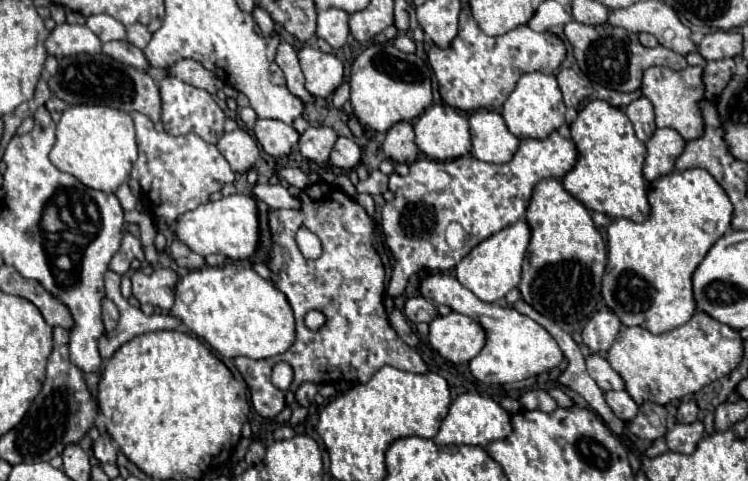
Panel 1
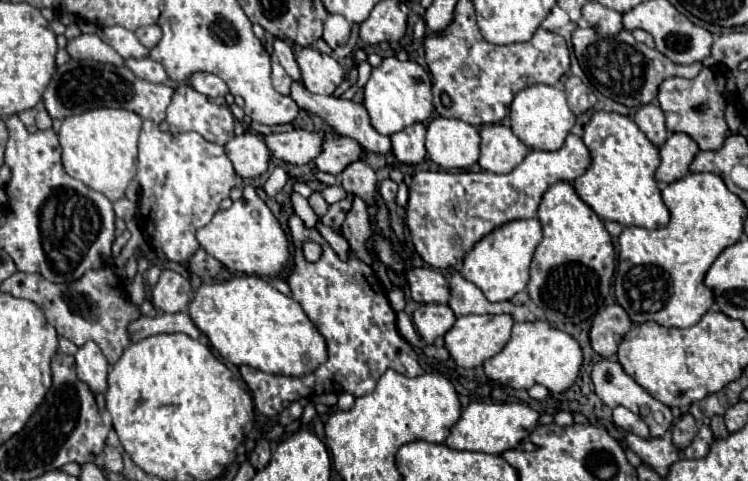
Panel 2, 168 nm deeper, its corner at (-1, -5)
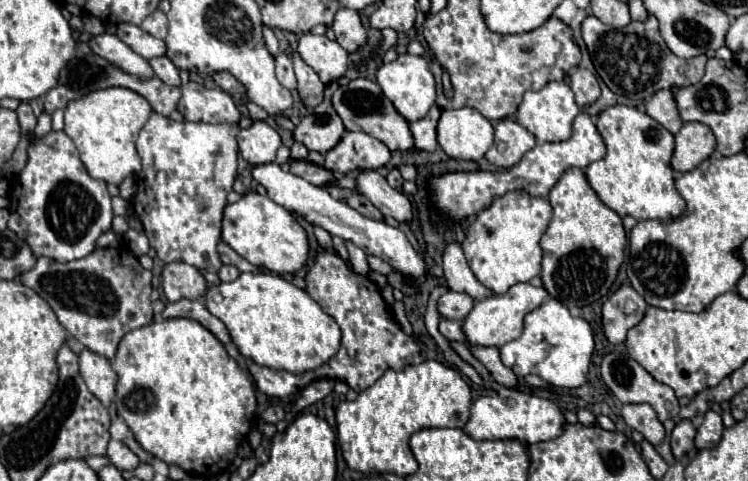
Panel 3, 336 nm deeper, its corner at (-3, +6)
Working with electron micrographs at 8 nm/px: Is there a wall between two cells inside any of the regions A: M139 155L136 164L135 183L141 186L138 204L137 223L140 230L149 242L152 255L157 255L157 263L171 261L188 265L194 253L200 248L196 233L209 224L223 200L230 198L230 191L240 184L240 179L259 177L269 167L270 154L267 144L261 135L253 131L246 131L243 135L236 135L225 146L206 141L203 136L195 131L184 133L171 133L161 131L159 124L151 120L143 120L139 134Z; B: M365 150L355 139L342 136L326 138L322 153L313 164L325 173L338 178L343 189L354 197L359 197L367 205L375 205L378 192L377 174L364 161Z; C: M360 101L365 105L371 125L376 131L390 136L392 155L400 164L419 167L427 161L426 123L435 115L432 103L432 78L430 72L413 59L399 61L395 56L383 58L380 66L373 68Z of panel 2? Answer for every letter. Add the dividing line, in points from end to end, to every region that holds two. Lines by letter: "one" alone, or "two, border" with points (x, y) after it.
A: two, border (224, 146), (226, 156), (239, 179)
B: two, border (363, 160), (358, 159), (351, 162), (338, 177)
C: two, border (425, 123), (423, 121), (414, 122), (389, 135)

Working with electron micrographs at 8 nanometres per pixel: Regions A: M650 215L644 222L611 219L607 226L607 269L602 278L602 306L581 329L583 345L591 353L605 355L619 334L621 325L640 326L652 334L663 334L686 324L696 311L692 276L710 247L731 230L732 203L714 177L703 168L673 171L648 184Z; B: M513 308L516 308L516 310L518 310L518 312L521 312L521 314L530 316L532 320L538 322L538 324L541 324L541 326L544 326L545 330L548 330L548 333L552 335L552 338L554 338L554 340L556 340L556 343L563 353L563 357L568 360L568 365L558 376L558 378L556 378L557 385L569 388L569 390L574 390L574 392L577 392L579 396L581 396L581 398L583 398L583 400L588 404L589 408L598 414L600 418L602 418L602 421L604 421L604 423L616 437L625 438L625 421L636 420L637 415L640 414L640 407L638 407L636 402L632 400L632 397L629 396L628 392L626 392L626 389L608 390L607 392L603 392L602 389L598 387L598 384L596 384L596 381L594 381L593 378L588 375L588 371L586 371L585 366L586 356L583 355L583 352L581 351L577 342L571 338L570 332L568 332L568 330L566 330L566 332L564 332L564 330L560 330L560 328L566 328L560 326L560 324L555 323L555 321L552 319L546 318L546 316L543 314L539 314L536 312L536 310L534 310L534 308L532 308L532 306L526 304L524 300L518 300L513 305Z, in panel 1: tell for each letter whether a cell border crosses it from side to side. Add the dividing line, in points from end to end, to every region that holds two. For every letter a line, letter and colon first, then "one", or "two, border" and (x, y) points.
A: two, border (604, 307), (606, 306), (621, 324)
B: two, border (605, 392), (604, 401), (624, 421)

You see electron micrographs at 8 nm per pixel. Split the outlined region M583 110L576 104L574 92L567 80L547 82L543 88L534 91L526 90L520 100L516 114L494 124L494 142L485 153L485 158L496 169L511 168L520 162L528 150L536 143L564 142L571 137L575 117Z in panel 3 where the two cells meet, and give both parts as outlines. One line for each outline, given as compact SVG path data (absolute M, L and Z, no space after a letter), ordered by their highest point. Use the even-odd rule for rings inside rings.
M553 81L547 82L537 91L526 90L513 118L535 136L536 143L564 142L571 137L575 117L582 111L576 104L574 92L571 91L568 81Z
M508 117L494 124L494 142L485 158L496 169L511 168L535 145L535 136L516 119Z

